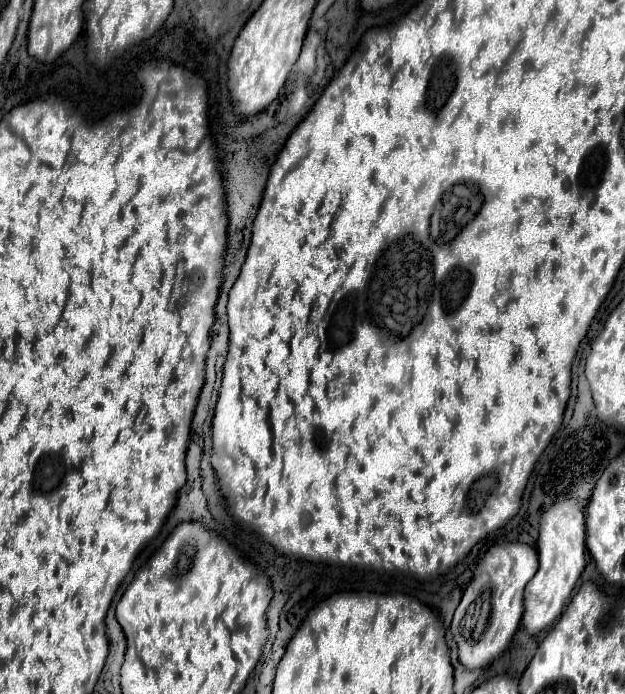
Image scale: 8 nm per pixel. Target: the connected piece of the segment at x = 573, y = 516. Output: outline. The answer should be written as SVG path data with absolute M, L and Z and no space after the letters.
M566 498L564 502L552 504L540 518L538 530L538 560L540 568L536 576L528 582L524 590L526 612L522 618L522 626L528 634L538 634L548 628L564 610L584 566L586 566L586 502L578 498Z

